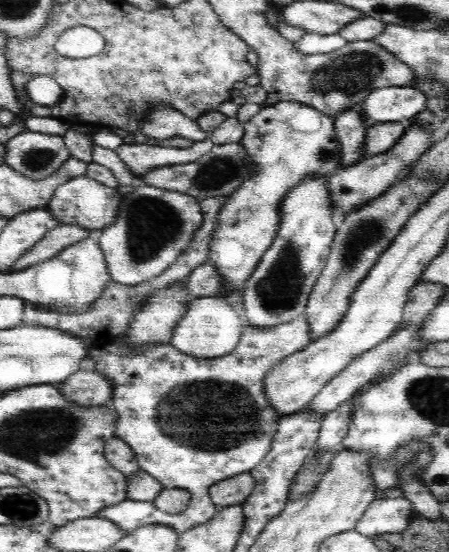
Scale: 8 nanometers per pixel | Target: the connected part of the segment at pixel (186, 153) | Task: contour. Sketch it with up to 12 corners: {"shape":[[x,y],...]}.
{"shape":[[209,138],[189,148],[123,143],[115,151],[135,175],[151,167],[187,164],[213,148]]}

